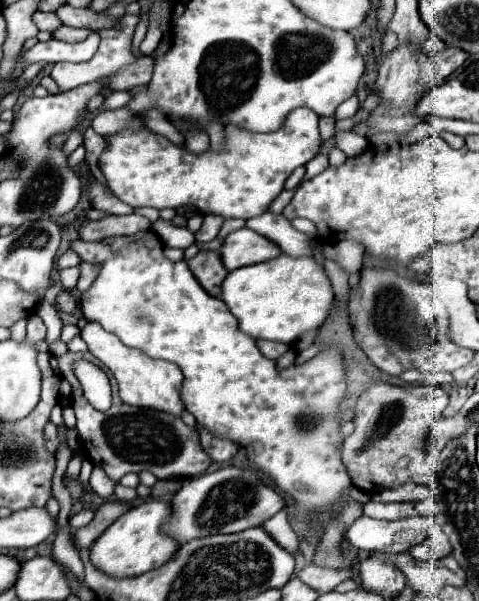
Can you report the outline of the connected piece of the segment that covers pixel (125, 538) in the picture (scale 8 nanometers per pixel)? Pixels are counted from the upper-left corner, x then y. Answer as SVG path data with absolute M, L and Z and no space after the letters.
M147 500L143 504L133 506L123 516L119 516L89 548L89 562L103 574L113 578L133 578L137 574L145 574L149 570L165 564L171 554L177 552L177 544L171 538L161 534L161 524L171 514L169 504Z

